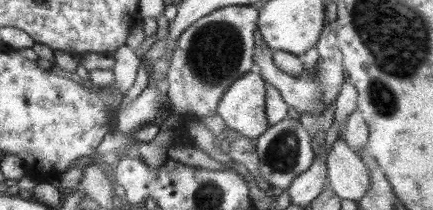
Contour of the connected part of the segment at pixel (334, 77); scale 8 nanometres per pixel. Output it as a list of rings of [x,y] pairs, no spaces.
[[[329,23],[324,26],[320,32],[320,37],[316,42],[315,47],[320,50],[319,61],[317,63],[315,72],[304,71],[300,76],[291,76],[284,73],[273,62],[273,50],[264,46],[261,48],[255,44],[254,63],[255,69],[260,72],[265,82],[270,82],[280,93],[282,99],[290,106],[294,107],[301,115],[309,113],[310,115],[319,116],[328,108],[340,94],[340,88],[345,82],[343,70],[343,55],[338,49],[337,35],[333,29],[334,23]]]

